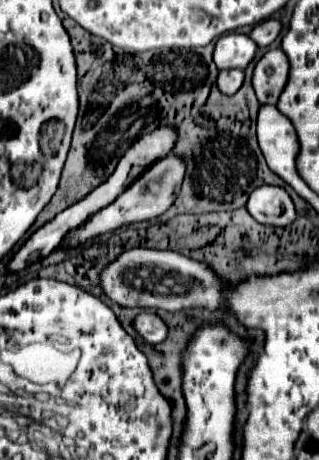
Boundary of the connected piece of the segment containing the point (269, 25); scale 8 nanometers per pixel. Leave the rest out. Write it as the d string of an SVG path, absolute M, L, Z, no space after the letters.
M269 18L269 20L263 20L263 22L255 24L255 26L251 28L251 32L249 32L249 38L251 38L257 46L269 46L269 44L277 38L279 30L281 30L279 20Z

